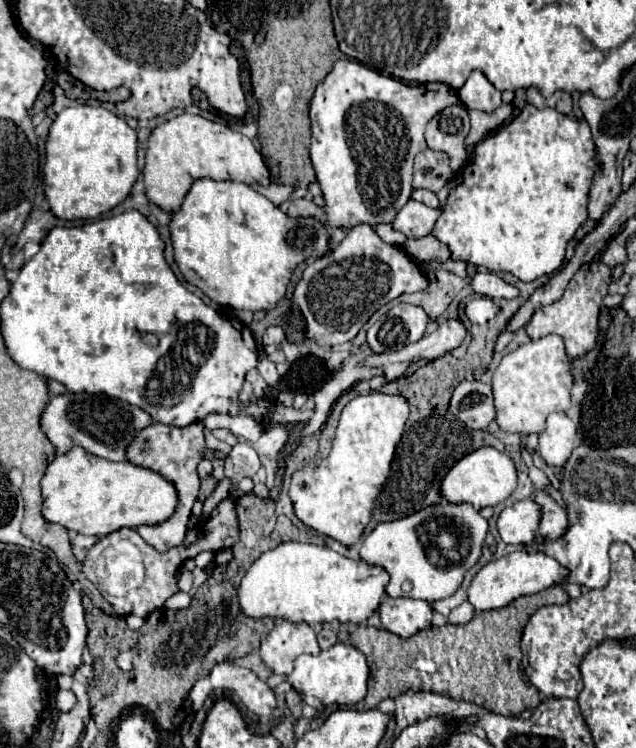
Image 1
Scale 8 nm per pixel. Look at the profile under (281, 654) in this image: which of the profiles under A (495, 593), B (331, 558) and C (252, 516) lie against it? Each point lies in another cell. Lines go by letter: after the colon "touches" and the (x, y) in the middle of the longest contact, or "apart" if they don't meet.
A: apart
B: touches (294, 622)
C: touches (266, 636)

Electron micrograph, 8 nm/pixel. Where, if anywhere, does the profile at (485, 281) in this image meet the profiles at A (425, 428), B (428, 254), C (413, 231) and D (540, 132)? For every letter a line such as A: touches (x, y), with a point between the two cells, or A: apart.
A: touches (510, 285)
B: apart
C: apart
D: touches (490, 270)

